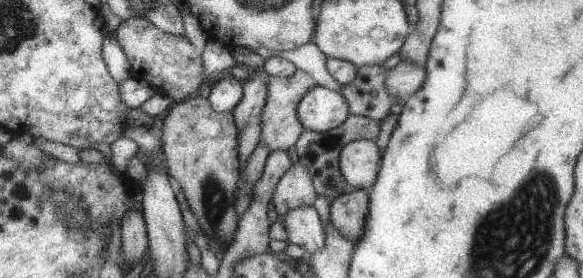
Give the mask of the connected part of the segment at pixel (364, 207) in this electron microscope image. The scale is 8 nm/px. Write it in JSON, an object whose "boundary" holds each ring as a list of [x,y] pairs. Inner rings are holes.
{"boundary":[[[360,189],[330,199],[330,214],[334,228],[354,246],[360,240],[370,210],[369,189]]]}

